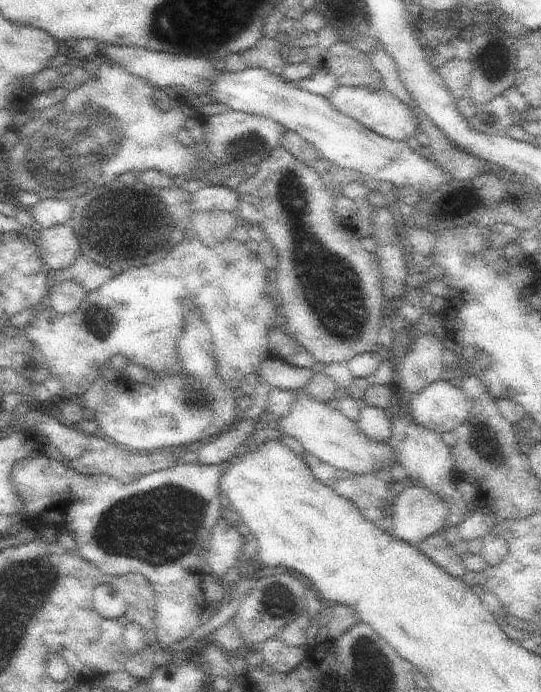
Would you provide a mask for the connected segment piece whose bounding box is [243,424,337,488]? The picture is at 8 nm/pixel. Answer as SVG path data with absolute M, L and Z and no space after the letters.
M271 424L271 428L267 428L267 430L259 430L259 432L255 432L249 440L245 440L243 442L243 446L247 446L249 442L253 442L253 440L265 440L265 442L269 442L269 440L279 440L281 444L285 444L287 448L291 448L297 456L301 456L303 460L305 460L305 464L309 466L309 470L313 472L313 476L319 480L319 482L323 482L325 486L333 486L333 482L335 482L335 478L337 478L337 468L335 466L331 466L331 464L325 464L325 462L321 462L319 458L315 458L313 454L307 454L305 450L303 450L303 444L301 442L297 442L295 438L291 438L291 436L285 436L281 430L279 430L279 426L275 426L275 424Z

